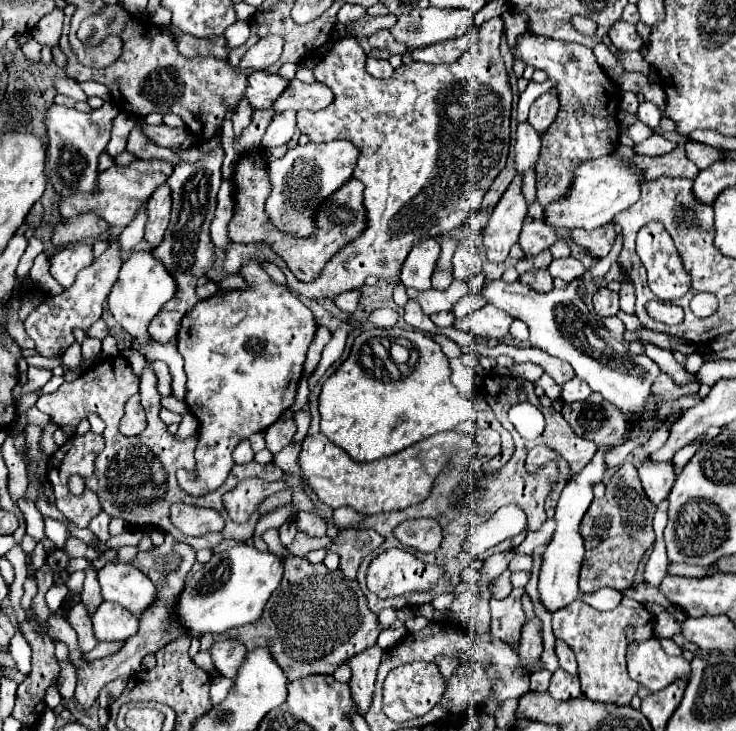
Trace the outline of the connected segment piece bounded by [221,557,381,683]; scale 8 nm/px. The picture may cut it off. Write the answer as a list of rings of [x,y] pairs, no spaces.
[[[289,557],[281,589],[267,601],[261,619],[229,629],[221,637],[233,637],[247,649],[267,645],[291,683],[313,673],[333,673],[353,653],[373,645],[379,631],[377,615],[369,611],[365,595],[359,587],[351,587],[341,571],[329,571],[323,563],[313,565],[305,557]]]

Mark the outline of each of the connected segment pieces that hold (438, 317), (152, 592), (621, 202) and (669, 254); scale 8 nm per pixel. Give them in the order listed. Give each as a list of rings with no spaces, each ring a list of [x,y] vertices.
[[[443,311],[443,313],[435,313],[431,315],[431,321],[437,325],[437,327],[451,327],[455,323],[455,315],[451,311]]]
[[[107,563],[99,569],[99,583],[105,601],[119,603],[133,615],[141,615],[159,599],[153,581],[127,563]]]
[[[617,153],[585,161],[585,165],[581,165],[581,169],[577,169],[577,173],[573,175],[573,185],[567,197],[547,207],[545,221],[551,227],[569,227],[569,229],[575,227],[597,229],[605,223],[611,223],[619,211],[627,209],[637,201],[637,197],[641,195],[643,175],[645,175],[643,169],[619,157]]]
[[[661,223],[645,225],[637,235],[637,255],[647,269],[649,287],[661,301],[675,301],[691,291],[691,275],[683,267],[683,259],[679,257],[669,233]]]

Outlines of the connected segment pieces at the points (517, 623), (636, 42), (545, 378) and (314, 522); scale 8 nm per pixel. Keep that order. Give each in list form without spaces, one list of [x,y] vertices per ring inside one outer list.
[[[513,588],[505,601],[491,599],[491,635],[505,641],[515,653],[519,651],[521,627],[525,621],[521,599],[525,588]]]
[[[617,21],[611,31],[609,31],[609,39],[613,41],[615,47],[625,49],[625,51],[639,51],[641,49],[641,37],[635,31],[635,25],[627,23],[627,21]]]
[[[541,375],[537,381],[535,381],[535,385],[539,385],[543,391],[545,391],[545,395],[549,397],[549,399],[555,399],[555,397],[559,397],[559,391],[561,391],[561,387],[549,377],[549,375]]]
[[[299,512],[295,522],[301,531],[307,531],[307,533],[313,535],[313,537],[323,537],[325,531],[327,531],[325,521],[323,521],[321,517],[317,517],[315,513]]]

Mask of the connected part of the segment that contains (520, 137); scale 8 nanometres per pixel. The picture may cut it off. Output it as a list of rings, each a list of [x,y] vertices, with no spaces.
[[[528,121],[519,123],[517,127],[517,145],[515,145],[515,165],[517,171],[525,173],[525,185],[523,185],[523,193],[525,199],[529,203],[533,203],[535,197],[535,163],[537,163],[537,155],[539,155],[539,133],[532,128]]]

